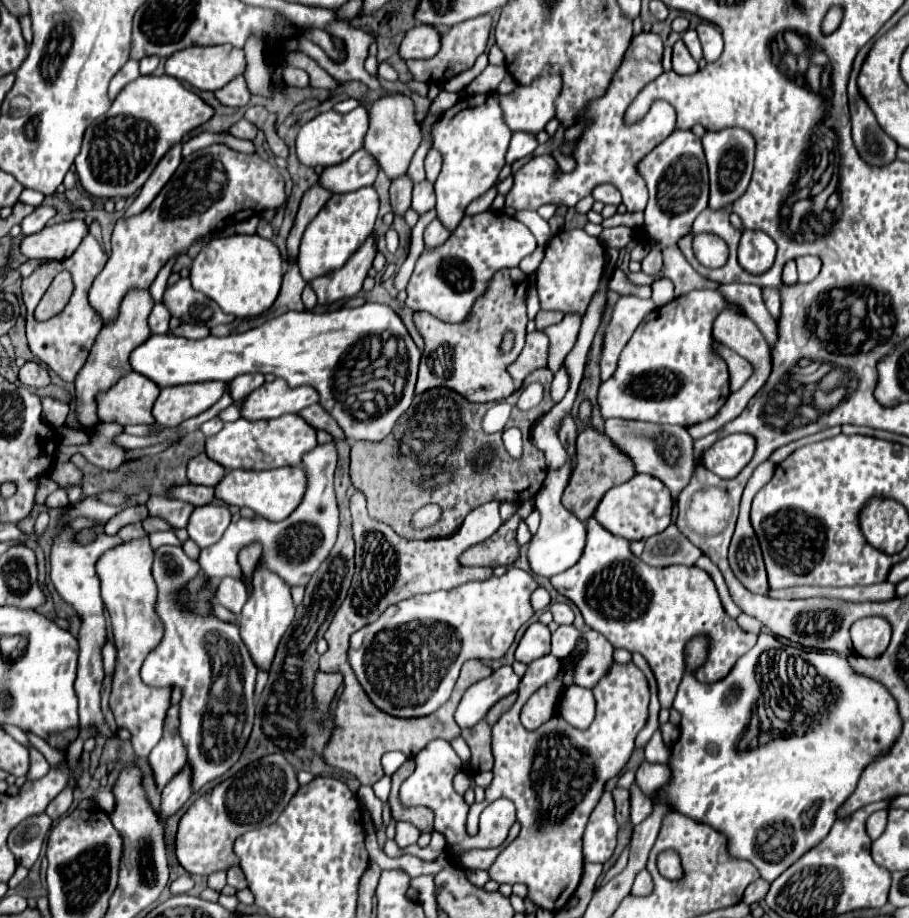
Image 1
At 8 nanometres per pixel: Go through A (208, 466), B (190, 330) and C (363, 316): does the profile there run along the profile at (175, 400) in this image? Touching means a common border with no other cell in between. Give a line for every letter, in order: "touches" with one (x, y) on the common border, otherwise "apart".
A: apart
B: apart
C: touches (195, 382)

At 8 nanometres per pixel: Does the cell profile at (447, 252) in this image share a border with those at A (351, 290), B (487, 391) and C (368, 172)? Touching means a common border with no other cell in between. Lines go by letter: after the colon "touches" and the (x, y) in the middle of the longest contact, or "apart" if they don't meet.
A: apart
B: touches (474, 303)
C: apart

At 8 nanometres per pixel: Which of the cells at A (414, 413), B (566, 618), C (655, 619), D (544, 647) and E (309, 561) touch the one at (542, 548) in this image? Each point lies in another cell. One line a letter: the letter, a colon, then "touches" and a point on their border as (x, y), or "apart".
A: touches (542, 484)
B: apart
C: touches (580, 555)
D: apart
E: apart

